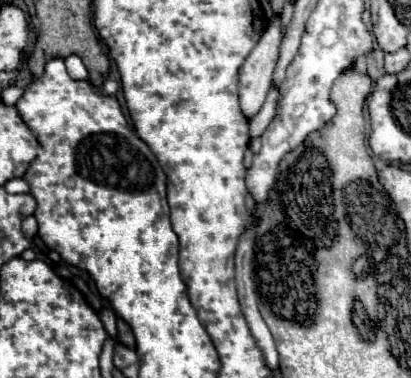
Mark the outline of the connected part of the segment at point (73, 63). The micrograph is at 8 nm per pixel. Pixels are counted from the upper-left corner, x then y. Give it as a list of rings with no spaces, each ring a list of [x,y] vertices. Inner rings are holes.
[[[68,56],[66,60],[66,68],[68,68],[68,74],[74,78],[74,80],[88,80],[88,70],[84,68],[82,60],[78,56]]]

